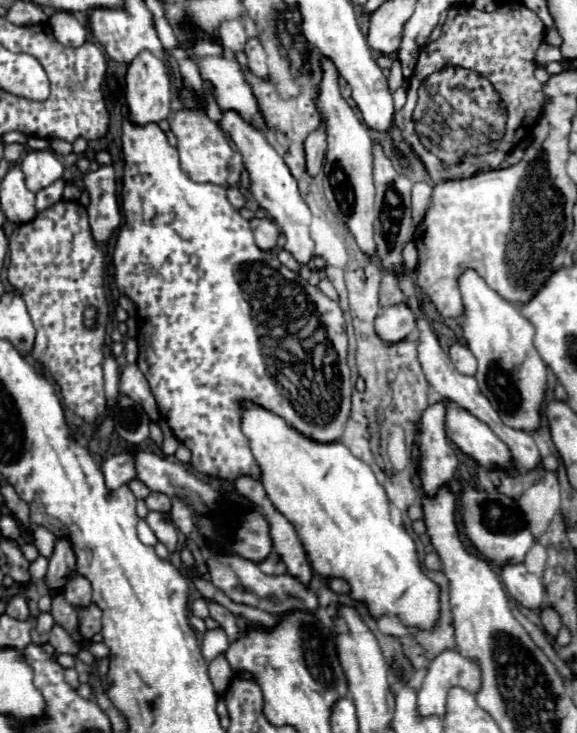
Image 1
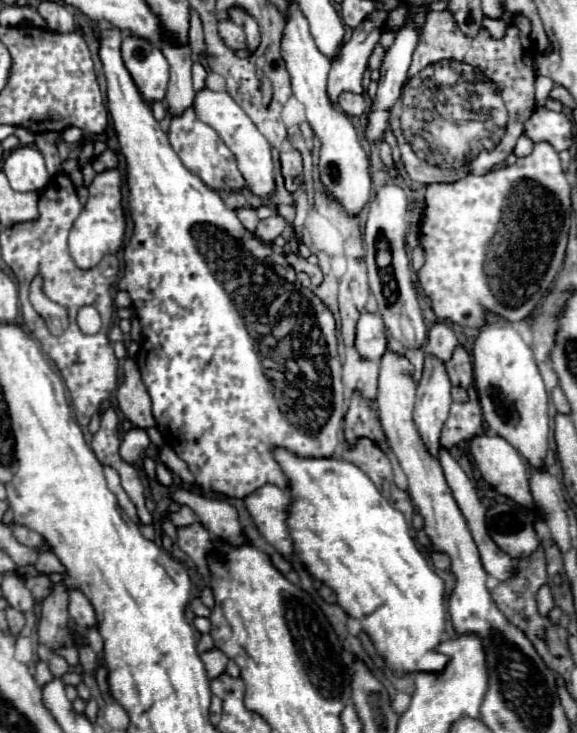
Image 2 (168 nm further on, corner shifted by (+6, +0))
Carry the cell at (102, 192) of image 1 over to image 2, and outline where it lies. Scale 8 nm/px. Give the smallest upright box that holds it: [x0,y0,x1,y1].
[70,169,126,269]

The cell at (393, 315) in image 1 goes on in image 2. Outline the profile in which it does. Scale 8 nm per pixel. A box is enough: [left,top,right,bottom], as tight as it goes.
[354,313,388,363]

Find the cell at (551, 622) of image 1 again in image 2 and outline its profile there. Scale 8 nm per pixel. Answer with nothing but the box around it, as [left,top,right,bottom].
[538,585,554,615]

